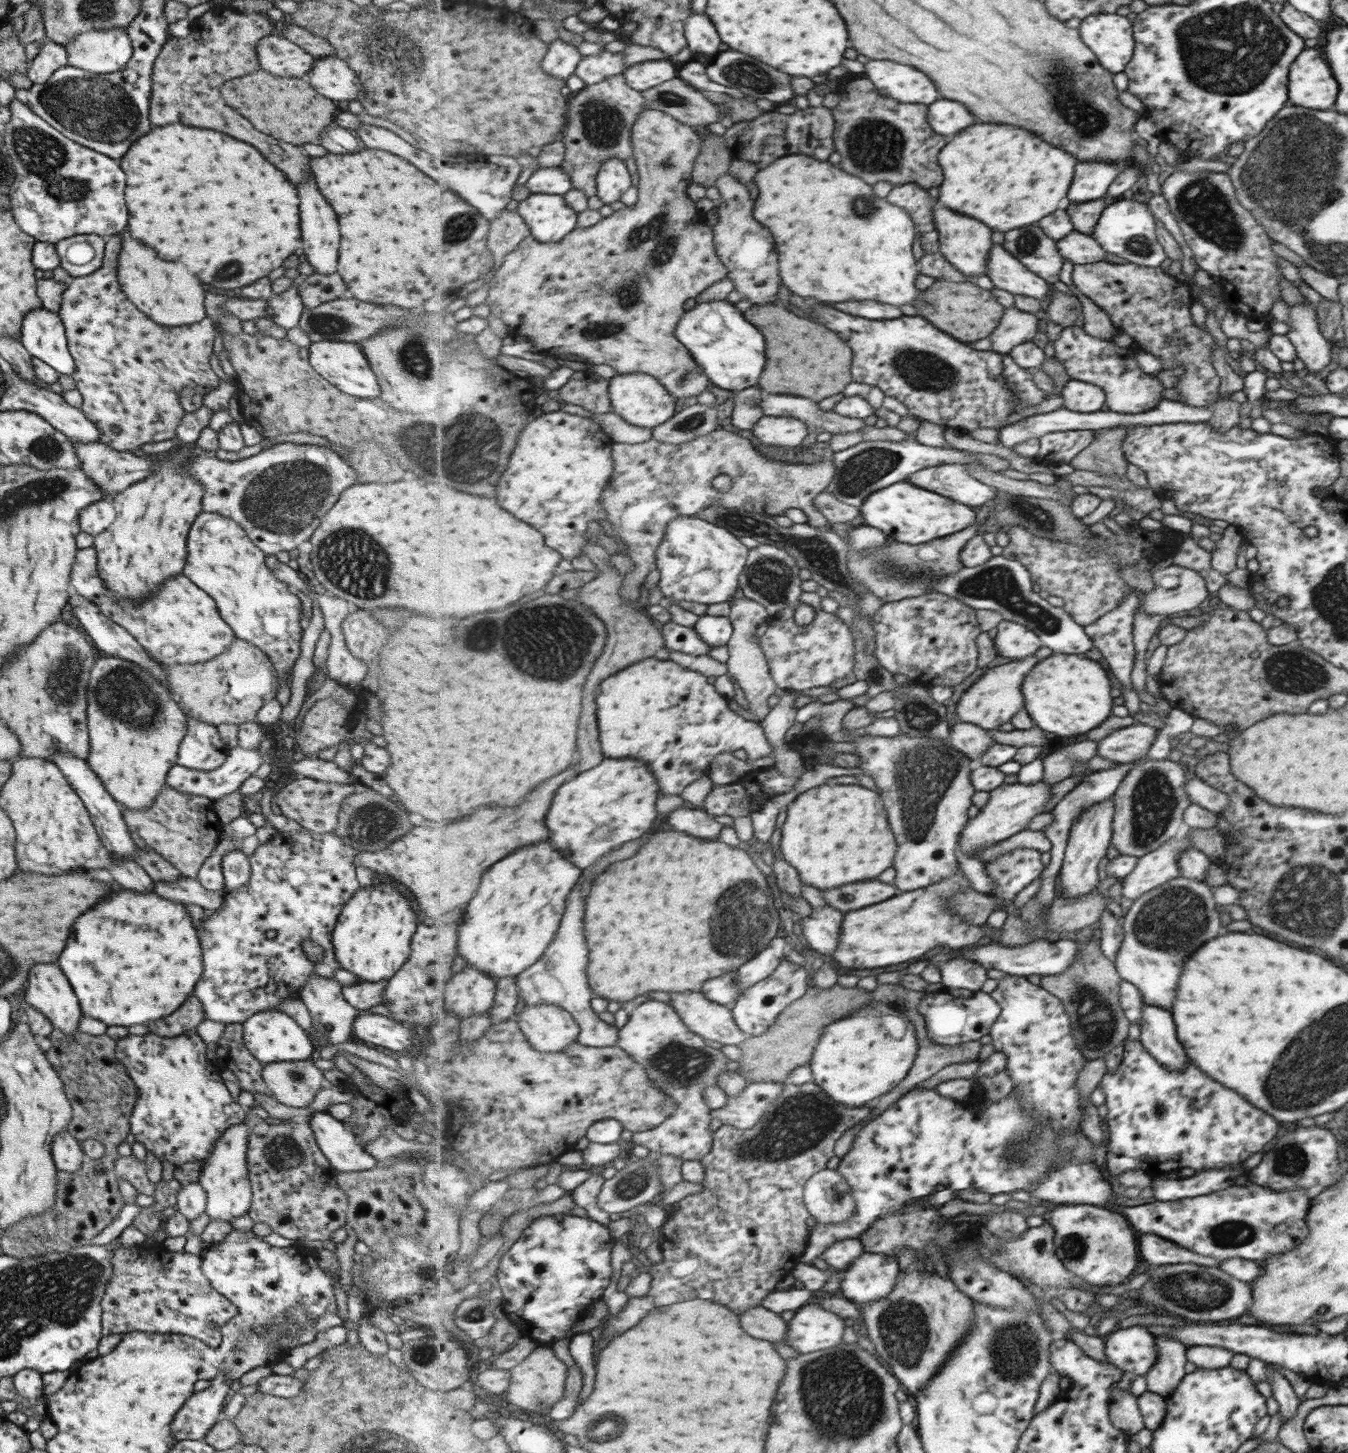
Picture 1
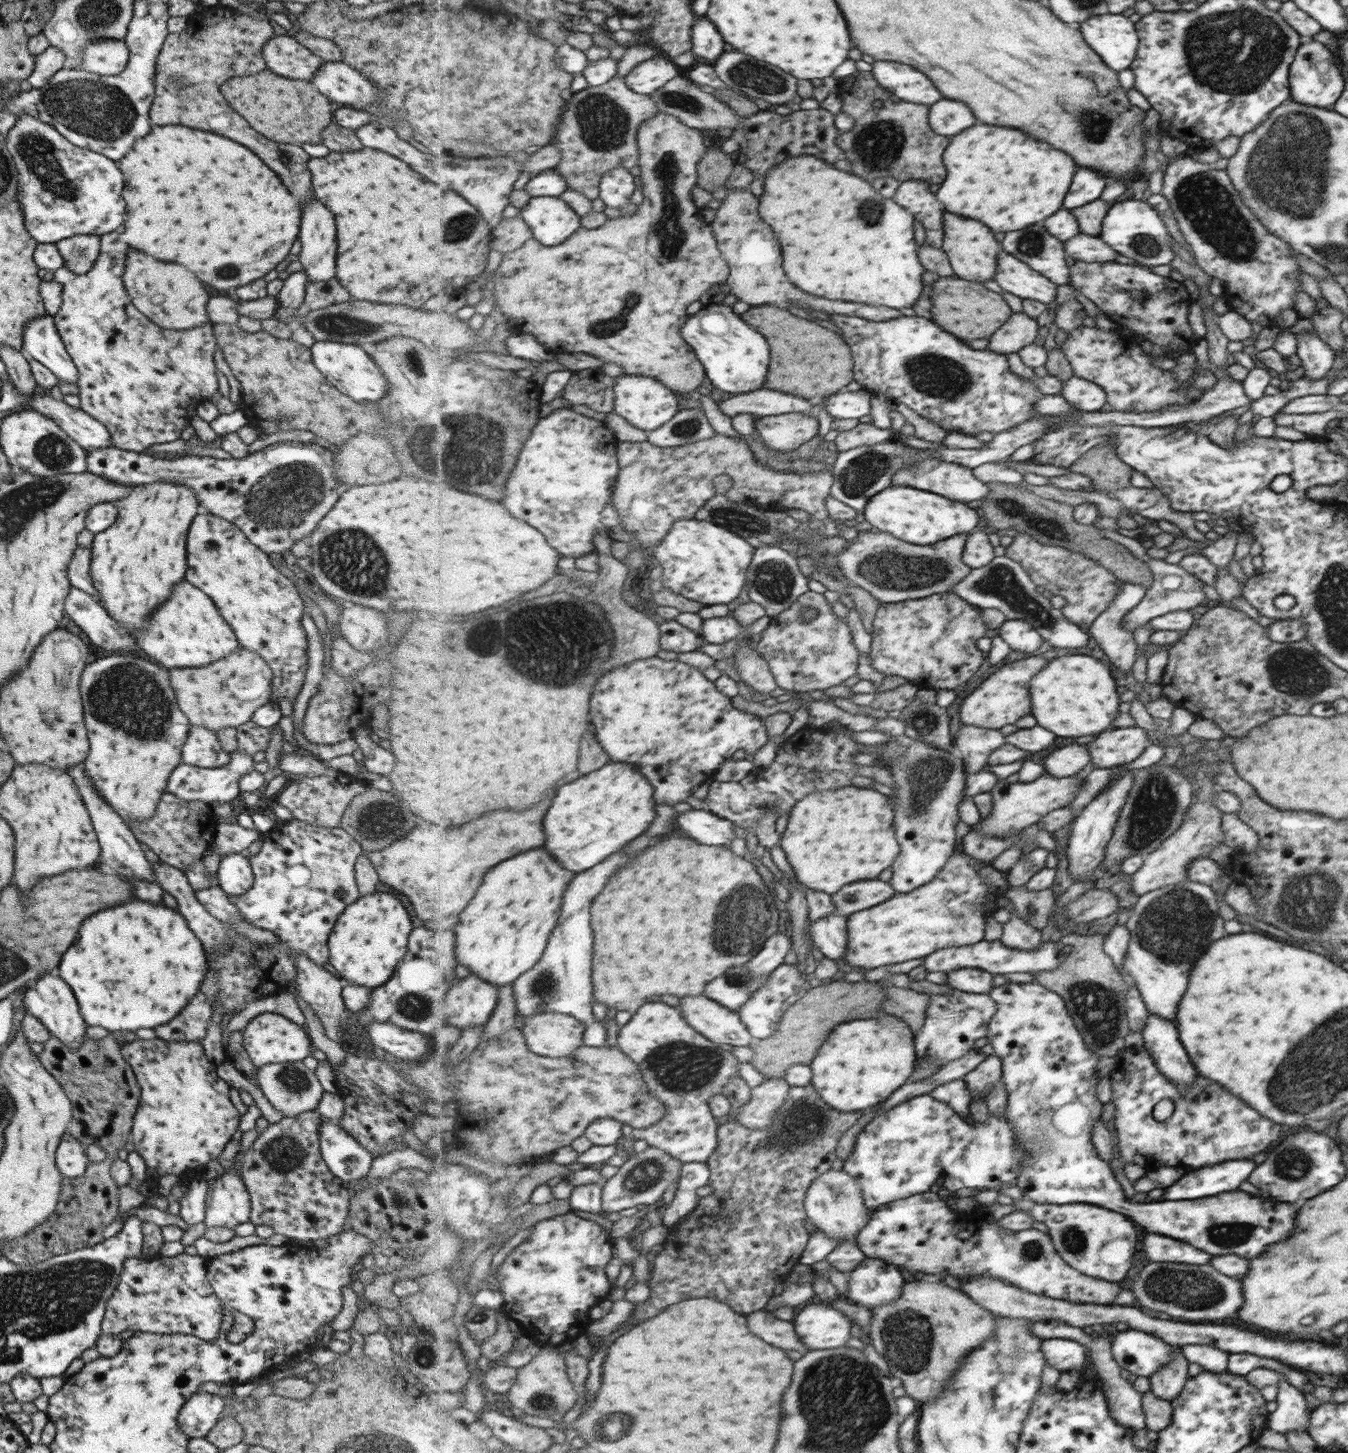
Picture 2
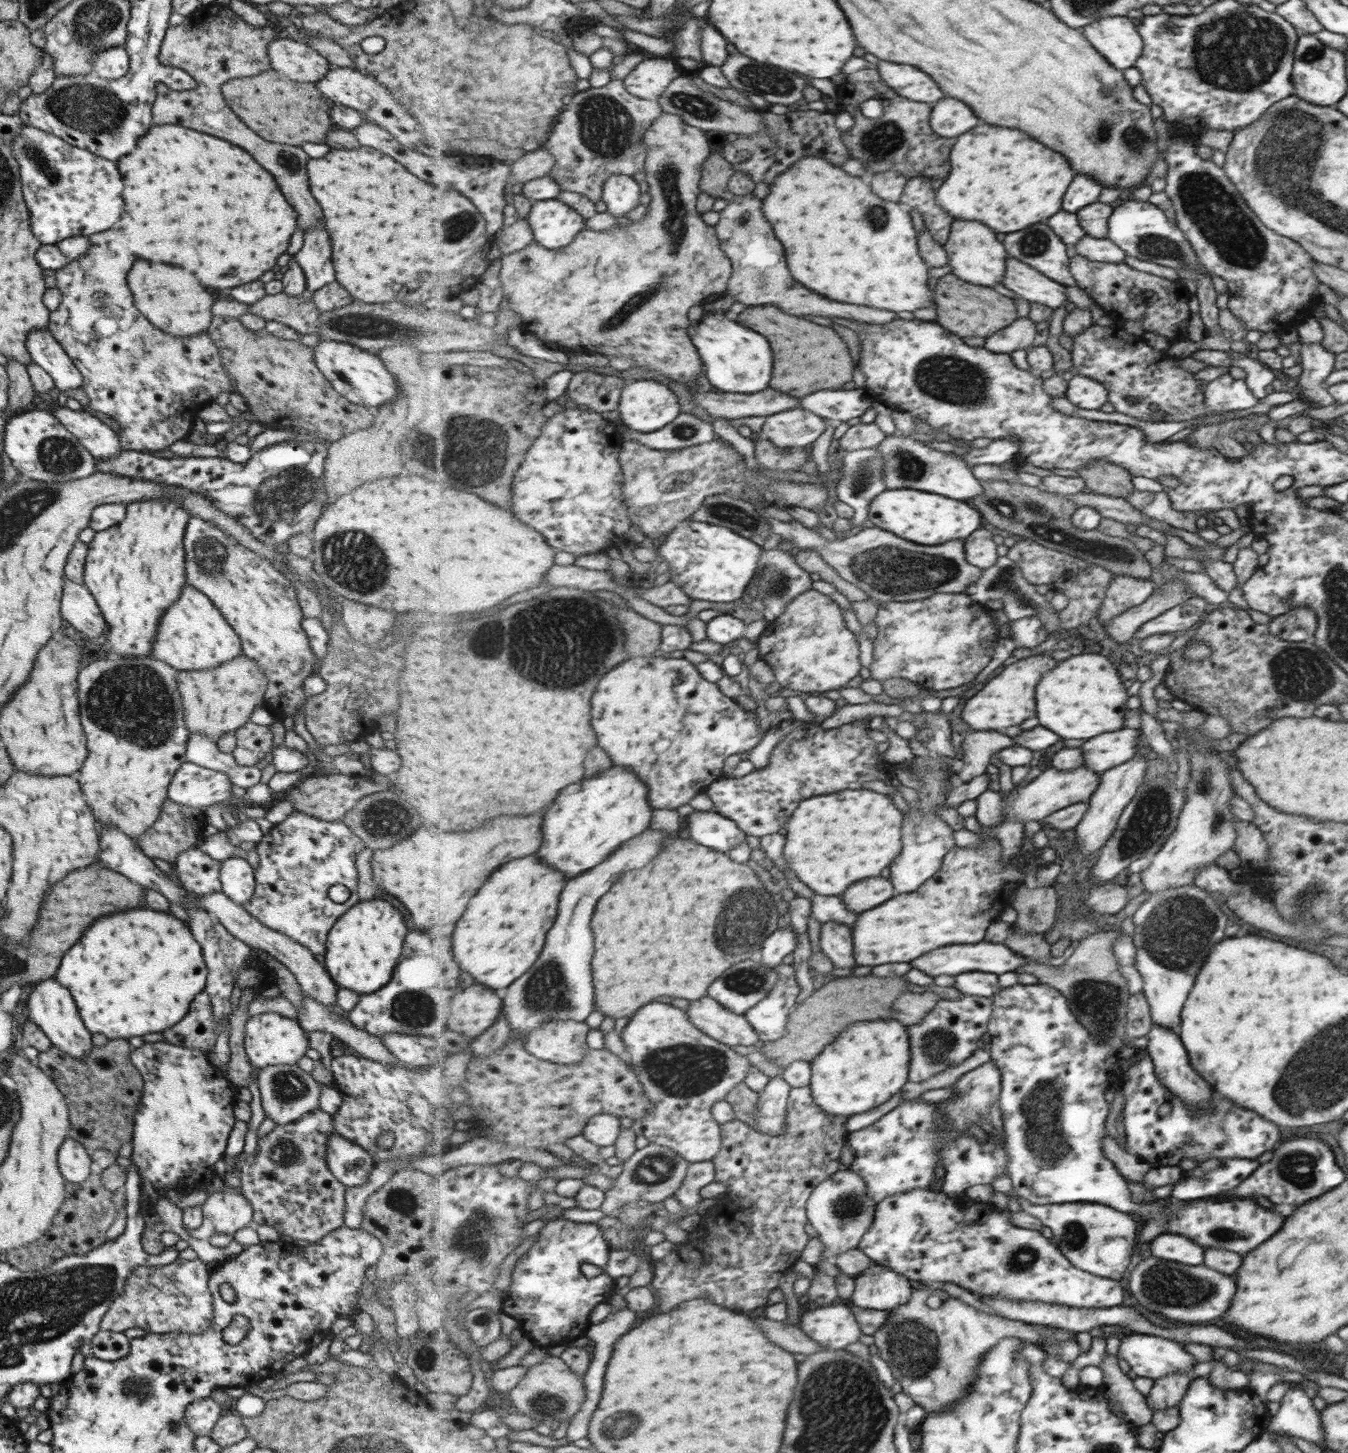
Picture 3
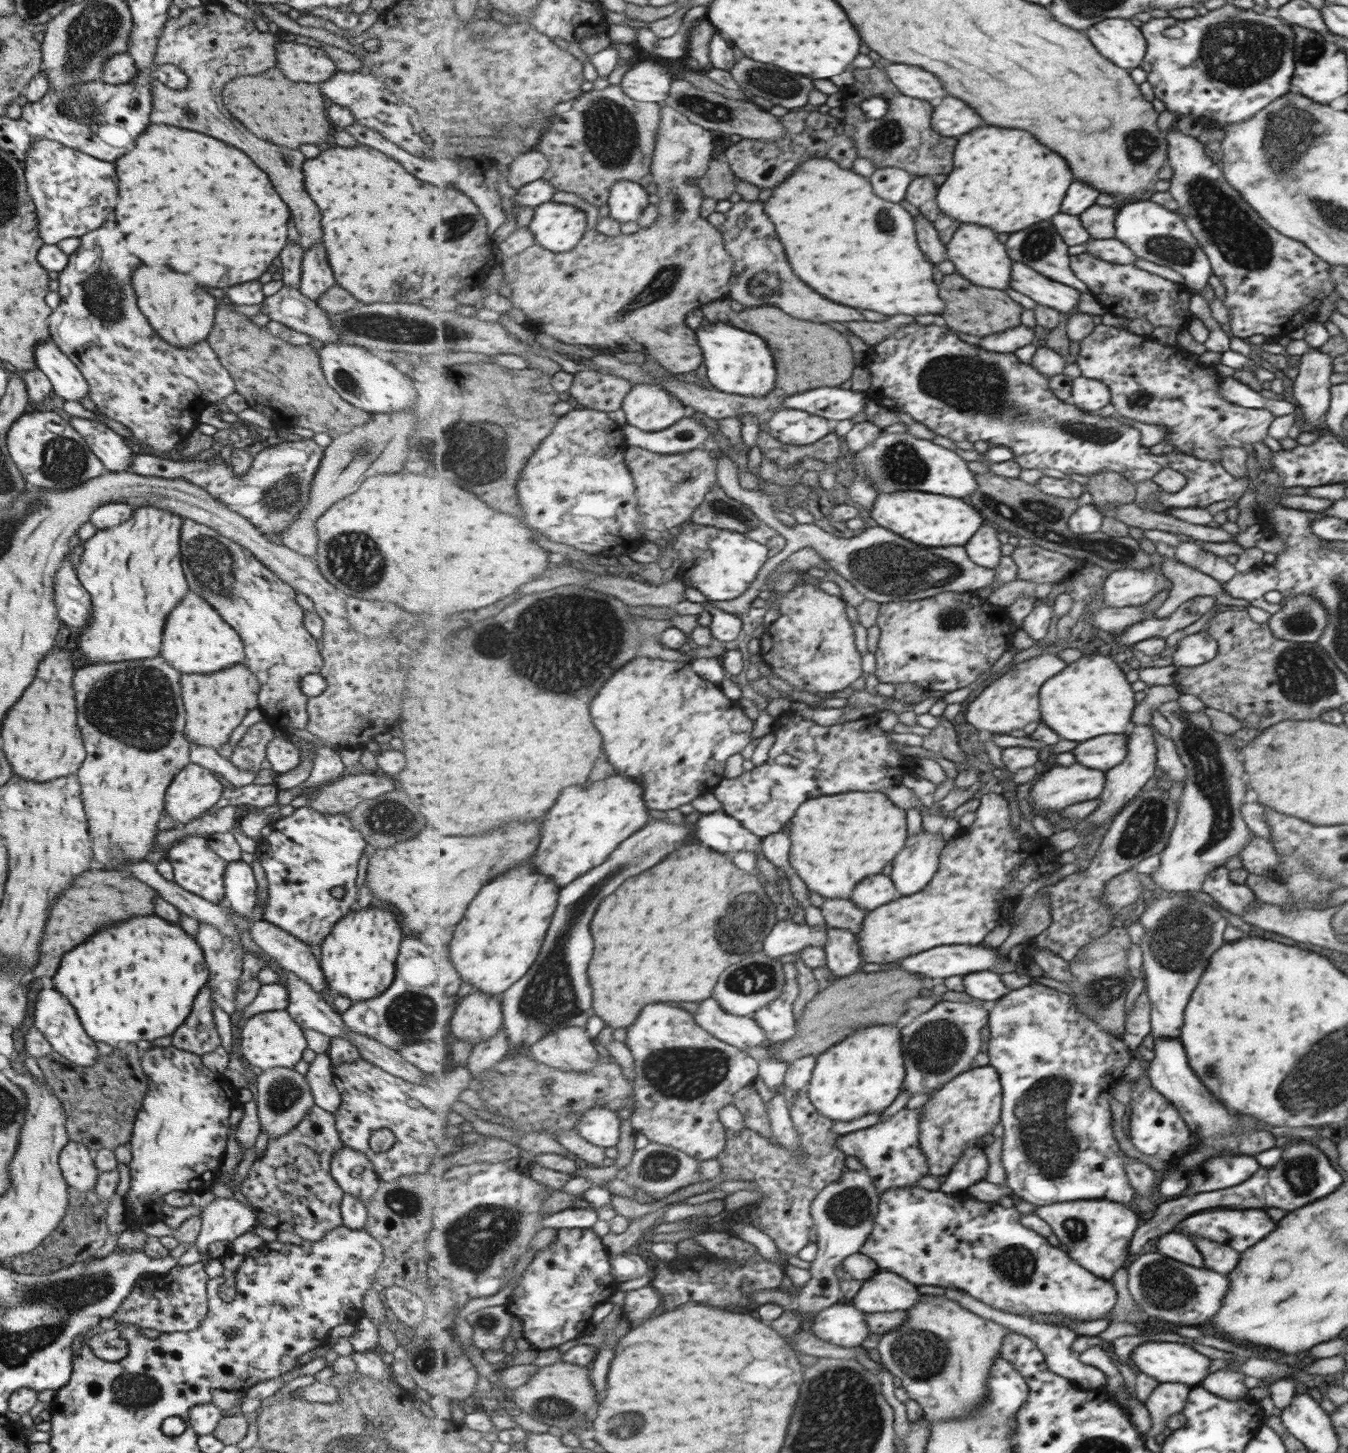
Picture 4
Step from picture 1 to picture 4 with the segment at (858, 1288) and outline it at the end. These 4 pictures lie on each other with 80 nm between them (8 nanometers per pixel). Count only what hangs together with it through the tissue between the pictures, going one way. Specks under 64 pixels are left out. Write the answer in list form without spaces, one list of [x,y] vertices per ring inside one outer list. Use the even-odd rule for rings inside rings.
[[[879,1270],[875,1276],[862,1281],[852,1301],[865,1314],[875,1312],[909,1311],[919,1304],[923,1294],[916,1284],[903,1276]]]

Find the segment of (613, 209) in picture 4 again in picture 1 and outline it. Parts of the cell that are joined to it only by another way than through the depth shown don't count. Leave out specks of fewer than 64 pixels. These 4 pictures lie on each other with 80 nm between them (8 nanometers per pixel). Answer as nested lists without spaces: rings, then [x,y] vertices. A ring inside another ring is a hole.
[[[612,158],[602,166],[598,174],[598,196],[605,204],[621,200],[621,194],[625,194],[633,180],[627,170],[627,164],[622,158]]]

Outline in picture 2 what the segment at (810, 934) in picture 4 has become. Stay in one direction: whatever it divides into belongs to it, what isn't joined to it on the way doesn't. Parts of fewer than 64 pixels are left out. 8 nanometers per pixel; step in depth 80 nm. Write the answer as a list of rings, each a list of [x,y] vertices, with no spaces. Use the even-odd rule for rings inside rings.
[[[777,933],[766,940],[764,947],[748,962],[748,969],[757,977],[761,975],[771,975],[778,966],[785,962],[785,956],[789,950],[793,949],[793,944],[789,936]]]

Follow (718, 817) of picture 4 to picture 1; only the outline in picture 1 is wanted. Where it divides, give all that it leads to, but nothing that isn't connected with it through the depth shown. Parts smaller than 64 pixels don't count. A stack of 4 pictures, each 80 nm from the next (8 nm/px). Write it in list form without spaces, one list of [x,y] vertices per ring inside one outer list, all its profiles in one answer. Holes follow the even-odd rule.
[[[680,806],[675,810],[667,822],[681,832],[689,832],[691,836],[699,836],[705,840],[721,841],[724,838],[726,827],[709,817],[703,808],[687,808]]]

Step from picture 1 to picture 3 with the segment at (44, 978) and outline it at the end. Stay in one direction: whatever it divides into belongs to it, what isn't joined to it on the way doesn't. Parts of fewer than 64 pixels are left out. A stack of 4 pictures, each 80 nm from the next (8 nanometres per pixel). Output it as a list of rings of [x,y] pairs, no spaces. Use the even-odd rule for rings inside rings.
[[[45,979],[35,986],[26,999],[28,1019],[47,1036],[50,1044],[60,1048],[67,1055],[80,1059],[87,1056],[91,1043],[90,1032],[85,1028],[70,992],[55,979]]]

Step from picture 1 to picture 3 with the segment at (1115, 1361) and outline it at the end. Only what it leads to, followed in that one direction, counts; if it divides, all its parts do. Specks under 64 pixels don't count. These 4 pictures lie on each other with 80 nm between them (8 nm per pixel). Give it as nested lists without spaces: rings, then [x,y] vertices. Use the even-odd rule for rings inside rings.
[[[1129,1330],[1119,1339],[1116,1356],[1124,1359],[1132,1377],[1153,1380],[1171,1373],[1185,1373],[1193,1378],[1192,1368],[1197,1363],[1181,1343]]]

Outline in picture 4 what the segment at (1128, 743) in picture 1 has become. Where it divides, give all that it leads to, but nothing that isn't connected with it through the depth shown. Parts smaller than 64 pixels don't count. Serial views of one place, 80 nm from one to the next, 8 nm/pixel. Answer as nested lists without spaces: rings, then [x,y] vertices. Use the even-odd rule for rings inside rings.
[[[1127,732],[1119,735],[1103,734],[1078,743],[1072,751],[1077,754],[1079,764],[1105,772],[1125,759],[1127,743]]]

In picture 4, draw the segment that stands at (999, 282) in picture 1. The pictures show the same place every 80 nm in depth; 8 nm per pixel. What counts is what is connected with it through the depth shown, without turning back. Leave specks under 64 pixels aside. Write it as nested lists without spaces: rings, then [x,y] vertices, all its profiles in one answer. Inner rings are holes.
[[[1014,261],[1013,269],[1011,287],[1015,291],[1030,296],[1039,305],[1056,308],[1068,316],[1079,312],[1077,309],[1081,298],[1079,290],[1046,278],[1027,263]]]

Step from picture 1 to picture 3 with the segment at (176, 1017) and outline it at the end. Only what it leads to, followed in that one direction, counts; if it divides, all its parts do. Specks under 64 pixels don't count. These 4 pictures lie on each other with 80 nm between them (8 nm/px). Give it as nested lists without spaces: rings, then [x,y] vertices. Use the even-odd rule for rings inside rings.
[[[202,990],[198,992],[190,1002],[189,1008],[183,1015],[183,1018],[172,1027],[162,1030],[160,1034],[166,1043],[172,1044],[173,1046],[196,1048],[204,1054],[209,1053],[215,1042],[217,1032],[213,1031],[212,1008],[210,1007],[210,1000],[206,991]]]

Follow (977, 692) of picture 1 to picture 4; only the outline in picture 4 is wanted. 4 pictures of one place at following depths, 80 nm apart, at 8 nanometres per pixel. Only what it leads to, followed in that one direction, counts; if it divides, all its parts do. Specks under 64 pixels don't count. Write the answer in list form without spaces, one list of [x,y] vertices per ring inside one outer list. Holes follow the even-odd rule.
[[[1046,653],[1024,660],[1009,669],[1004,675],[995,679],[986,689],[972,701],[966,712],[966,720],[980,733],[987,731],[991,734],[1007,734],[1013,730],[1022,730],[1027,724],[1041,720],[1039,710],[1039,692],[1043,684],[1058,675],[1067,662],[1056,653]]]

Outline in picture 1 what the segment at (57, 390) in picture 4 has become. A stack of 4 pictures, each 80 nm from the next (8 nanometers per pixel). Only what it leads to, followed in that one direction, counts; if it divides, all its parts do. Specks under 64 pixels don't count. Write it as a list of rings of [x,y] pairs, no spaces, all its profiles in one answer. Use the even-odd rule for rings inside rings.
[[[42,306],[23,315],[20,344],[31,357],[48,364],[57,374],[74,372],[74,362],[66,346],[63,323],[56,312]]]

